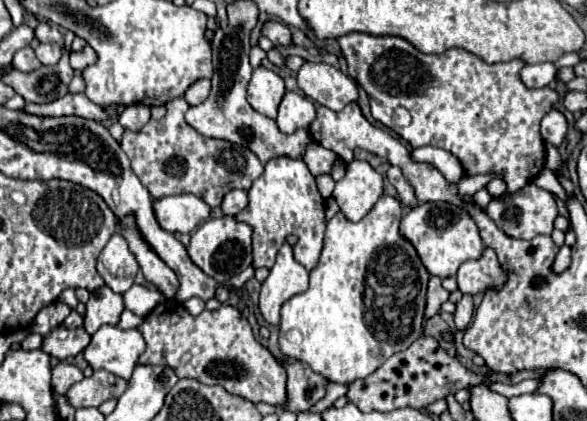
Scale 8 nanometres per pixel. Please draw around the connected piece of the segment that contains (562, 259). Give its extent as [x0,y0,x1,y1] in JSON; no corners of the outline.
[554,246,570,272]

